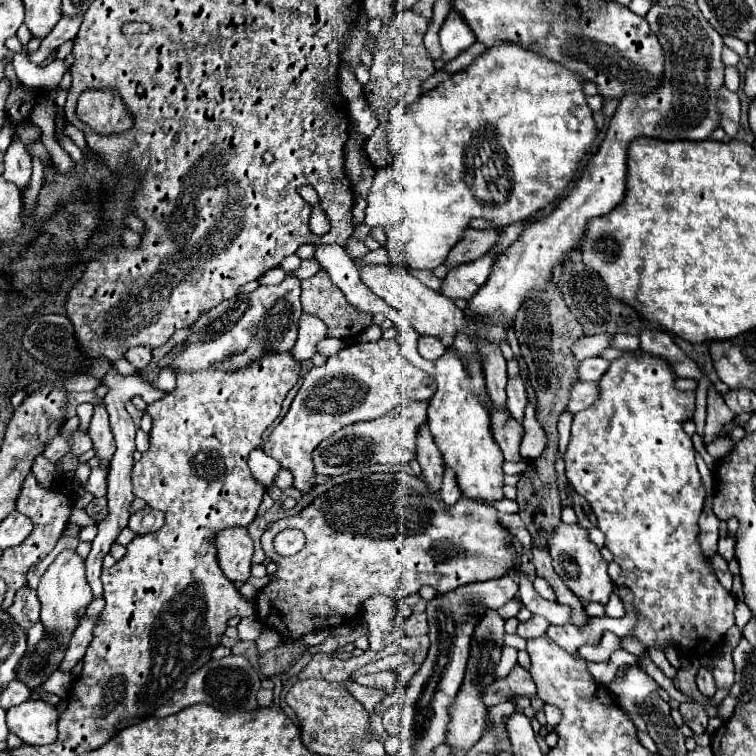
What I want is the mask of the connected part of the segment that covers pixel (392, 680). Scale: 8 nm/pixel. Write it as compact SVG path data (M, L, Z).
M380 671L380 673L372 673L372 675L358 677L356 683L364 685L364 687L376 687L376 689L382 689L382 691L386 691L386 693L390 695L390 693L396 689L398 673L394 673L394 671Z

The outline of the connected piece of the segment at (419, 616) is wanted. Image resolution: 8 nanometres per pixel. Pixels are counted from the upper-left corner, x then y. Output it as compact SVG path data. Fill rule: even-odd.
M412 613L406 621L404 621L404 633L406 635L426 635L428 633L428 619L426 613Z

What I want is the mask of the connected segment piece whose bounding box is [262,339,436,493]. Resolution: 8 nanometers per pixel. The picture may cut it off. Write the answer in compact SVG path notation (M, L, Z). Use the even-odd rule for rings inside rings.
M380 339L376 343L354 343L346 349L342 349L340 353L336 353L334 357L330 357L324 367L312 367L304 375L304 383L302 383L296 399L292 401L290 411L280 421L280 425L272 431L272 435L268 437L268 443L264 443L262 449L268 455L276 457L282 463L282 467L290 469L294 473L294 487L300 489L302 493L306 493L314 485L314 467L312 467L310 453L322 439L330 437L332 433L340 431L346 425L378 419L386 413L390 413L392 409L396 409L402 401L408 401L408 399L410 401L428 401L434 395L434 391L436 391L436 383L432 383L432 377L428 373L416 369L408 359L404 359L398 339L392 339L392 341Z

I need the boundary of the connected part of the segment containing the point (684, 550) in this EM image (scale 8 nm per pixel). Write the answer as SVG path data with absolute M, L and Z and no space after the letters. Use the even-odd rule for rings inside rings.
M648 353L624 355L610 361L608 371L598 383L600 397L594 405L574 415L564 461L570 485L588 499L598 517L598 527L606 535L606 547L622 567L616 585L626 585L634 593L638 625L632 635L648 649L674 643L688 657L702 657L712 653L734 625L736 601L730 591L720 585L710 567L704 565L704 555L698 545L698 517L706 493L696 469L692 439L682 429L686 421L694 419L696 395L694 391L676 389L676 379L676 371L666 359Z

